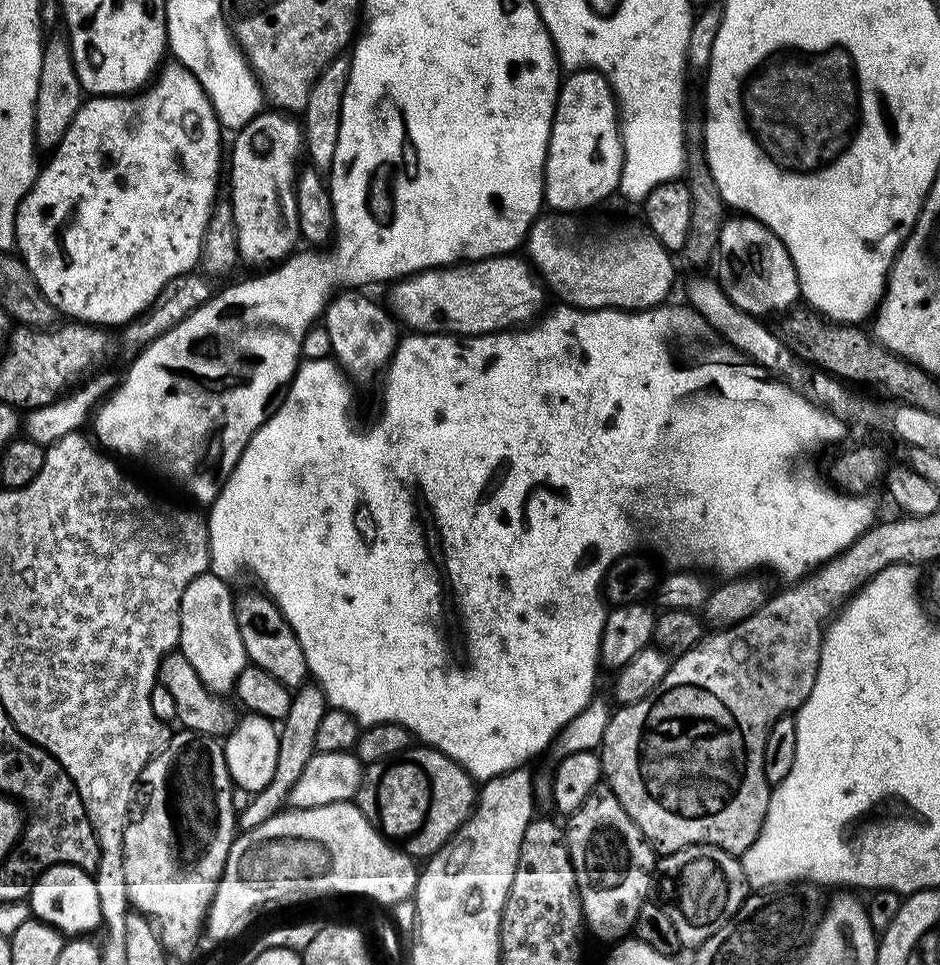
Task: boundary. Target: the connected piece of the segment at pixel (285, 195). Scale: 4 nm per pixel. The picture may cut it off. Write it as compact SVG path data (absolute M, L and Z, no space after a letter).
M264 110L259 115L253 117L251 121L244 128L239 129L235 133L236 136L232 140L232 161L227 161L226 164L226 184L232 187L232 197L230 197L230 203L232 205L232 213L234 214L234 226L236 227L236 233L238 234L238 250L240 251L240 259L246 265L253 264L253 269L264 270L269 266L275 266L288 259L289 256L293 255L297 251L298 245L301 243L302 237L300 235L300 222L299 222L299 210L296 205L296 181L298 175L298 167L296 163L299 162L300 156L305 155L305 139L304 129L301 121L297 119L295 115L289 114L283 110Z

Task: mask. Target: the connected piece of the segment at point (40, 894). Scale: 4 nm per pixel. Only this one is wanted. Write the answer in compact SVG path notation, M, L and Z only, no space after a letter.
M54 864L39 873L29 892L28 906L37 920L53 925L65 935L84 936L101 927L101 903L93 875L73 864Z

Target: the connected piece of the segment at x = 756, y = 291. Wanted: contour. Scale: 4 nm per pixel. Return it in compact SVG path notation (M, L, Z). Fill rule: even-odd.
M732 214L725 219L718 256L724 259L718 283L738 310L757 318L769 318L775 312L787 313L793 307L791 304L801 299L800 283L786 246L752 216Z

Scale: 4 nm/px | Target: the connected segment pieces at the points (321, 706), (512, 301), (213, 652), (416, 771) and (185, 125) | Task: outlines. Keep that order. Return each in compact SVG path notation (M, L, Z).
M308 682L293 695L290 702L290 714L279 725L278 731L278 763L274 765L274 778L270 778L270 786L255 793L252 800L245 808L238 812L238 824L241 829L255 830L262 822L266 822L271 816L277 815L285 805L290 790L298 778L302 778L302 770L306 770L306 762L317 753L314 738L318 735L318 726L322 722L322 714L329 710L329 703L324 696L324 691L315 682Z
M516 254L491 256L405 276L391 285L391 311L401 325L409 324L412 327L409 329L416 334L451 334L467 338L527 326L545 311L546 288L531 263L518 257Z
M210 570L204 572L190 586L186 586L186 594L182 594L180 603L180 642L178 650L198 670L198 678L202 678L204 685L211 692L228 694L235 689L236 679L242 674L242 670L249 663L246 650L242 646L242 634L238 634L238 622L236 621L236 605L234 592L231 592L229 581L216 576Z
M413 746L401 756L390 758L388 764L376 762L365 765L361 771L359 788L354 797L357 805L362 806L365 802L363 794L368 792L368 776L372 776L372 768L376 768L376 772L384 772L384 768L388 768L388 772L384 772L384 776L388 776L388 780L392 780L392 784L396 784L396 776L398 775L404 776L404 780L408 780L408 776L426 774L430 778L432 788L436 791L436 800L431 802L430 810L425 815L428 824L416 831L412 837L405 839L404 850L413 859L419 860L421 858L424 860L436 853L442 845L448 843L448 840L461 825L468 823L475 809L478 795L477 781L473 780L472 775L456 760L450 759L436 749L427 746Z
M168 62L157 71L154 82L149 83L143 90L126 96L93 96L85 99L82 105L82 111L74 114L74 122L70 122L70 130L66 130L66 134L62 138L62 142L56 145L52 156L48 160L48 165L41 167L36 174L36 181L32 183L31 190L25 194L20 200L20 205L16 207L16 246L15 251L18 253L21 260L30 270L30 274L34 278L34 282L38 286L38 290L44 297L49 300L56 307L57 313L66 315L65 317L71 318L76 322L83 322L93 326L112 326L108 324L120 324L126 326L138 316L143 316L145 312L151 308L152 303L158 298L158 294L162 290L162 286L166 286L166 282L170 282L175 276L181 276L187 272L193 271L200 263L200 251L202 250L202 238L206 234L206 226L210 222L210 214L213 208L218 203L216 191L219 190L220 184L222 188L222 160L220 164L220 133L222 127L220 120L216 117L215 110L212 108L211 100L204 92L202 86L198 82L198 78L177 62Z

